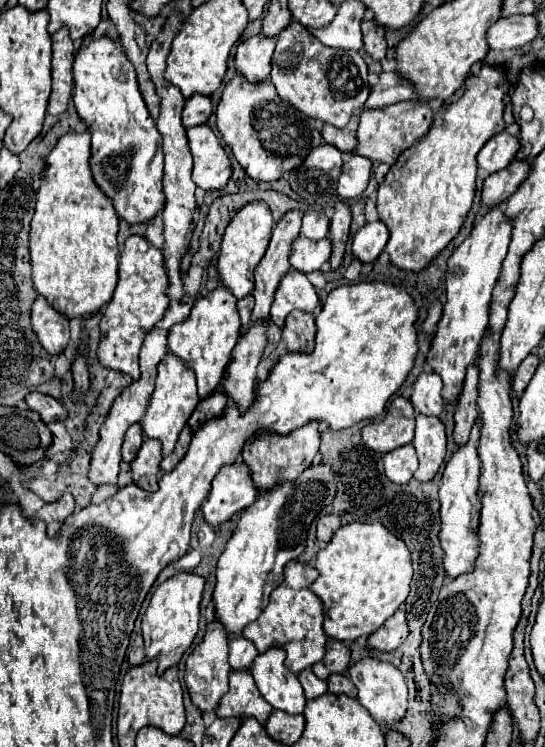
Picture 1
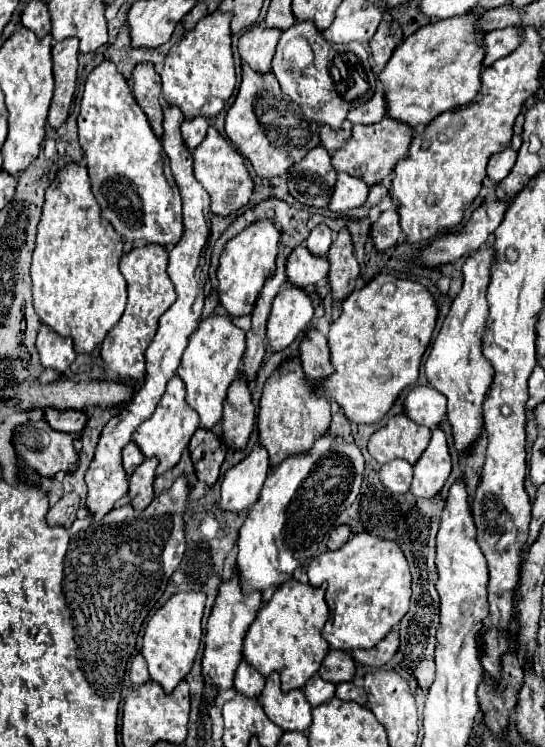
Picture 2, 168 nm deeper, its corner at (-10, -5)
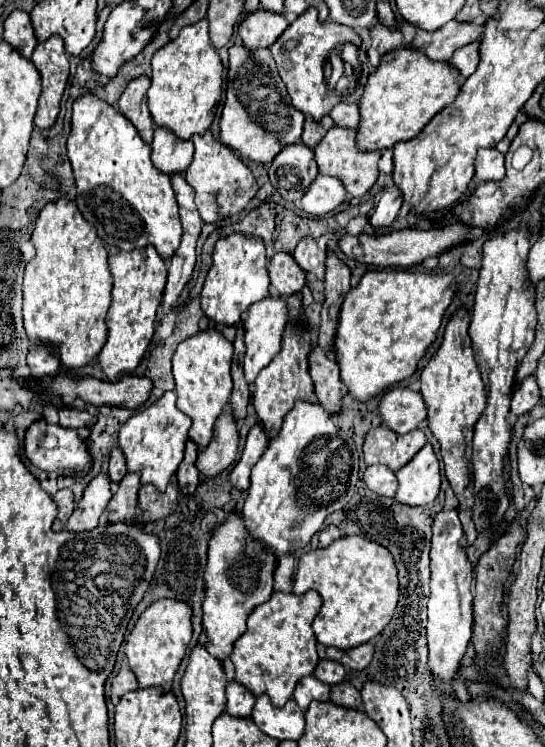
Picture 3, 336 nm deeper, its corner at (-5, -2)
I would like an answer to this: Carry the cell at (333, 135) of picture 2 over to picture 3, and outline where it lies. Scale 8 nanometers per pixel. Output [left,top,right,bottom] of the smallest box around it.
[302,115,334,149]

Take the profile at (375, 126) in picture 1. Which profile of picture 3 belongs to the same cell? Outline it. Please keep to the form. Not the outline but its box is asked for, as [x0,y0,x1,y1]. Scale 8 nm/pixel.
[314,127,380,197]

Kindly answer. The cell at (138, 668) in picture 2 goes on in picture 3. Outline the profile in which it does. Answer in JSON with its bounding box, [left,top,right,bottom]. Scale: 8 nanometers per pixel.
[112,665,138,697]

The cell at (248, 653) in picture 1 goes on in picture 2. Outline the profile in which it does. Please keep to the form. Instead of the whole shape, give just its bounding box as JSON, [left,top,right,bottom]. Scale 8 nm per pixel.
[233,660,265,698]

